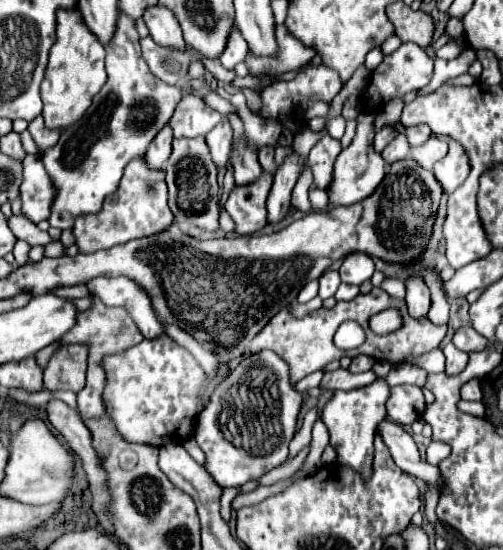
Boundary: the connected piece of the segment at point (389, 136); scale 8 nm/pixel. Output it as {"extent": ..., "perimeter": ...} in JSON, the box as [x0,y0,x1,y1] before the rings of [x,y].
{"extent":[374,125,398,151],"perimeter":[[[394,125],[382,127],[382,129],[376,133],[376,137],[374,137],[374,149],[376,149],[376,151],[382,151],[396,135],[398,135],[398,131],[394,129]]]}

